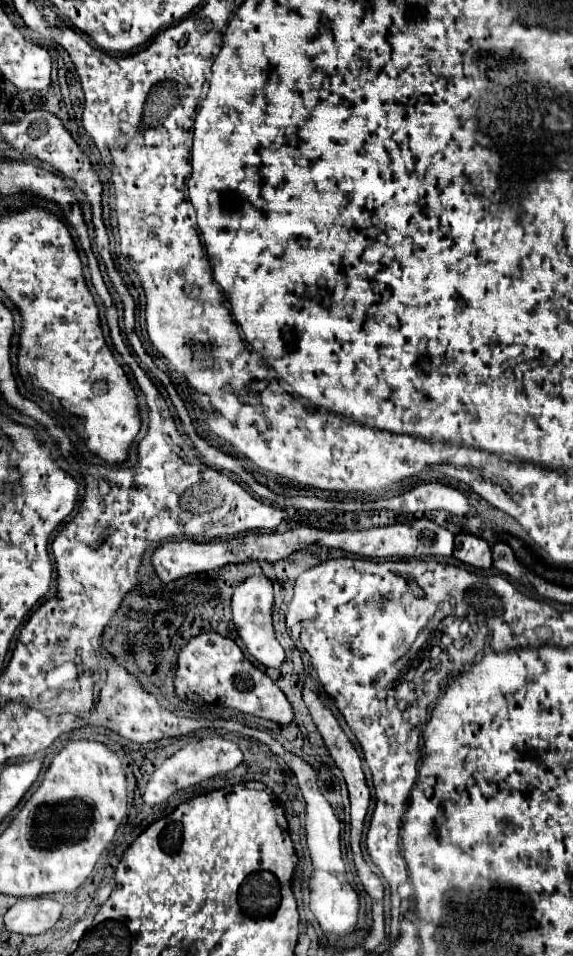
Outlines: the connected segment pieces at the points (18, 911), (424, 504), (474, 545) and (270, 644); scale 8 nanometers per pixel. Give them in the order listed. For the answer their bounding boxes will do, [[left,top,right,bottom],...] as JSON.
[[5,897,61,935],[399,483,469,515],[453,535,491,569],[231,575,285,669]]

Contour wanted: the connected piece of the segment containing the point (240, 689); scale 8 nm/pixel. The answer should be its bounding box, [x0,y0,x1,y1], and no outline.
[175,633,293,725]

